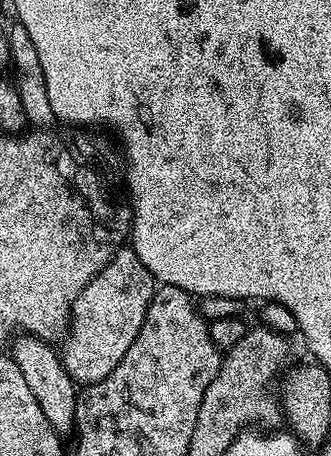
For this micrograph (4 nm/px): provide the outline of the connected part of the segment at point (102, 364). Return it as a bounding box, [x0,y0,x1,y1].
[62,246,157,385]

